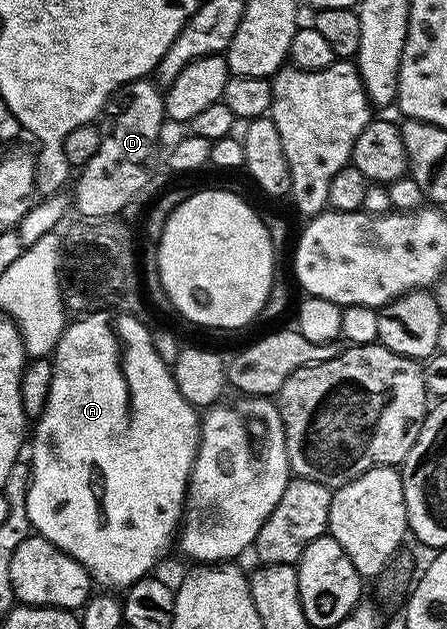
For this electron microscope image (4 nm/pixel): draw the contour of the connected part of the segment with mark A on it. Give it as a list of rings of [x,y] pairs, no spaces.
[[[96,311],[94,315],[77,317],[66,326],[65,331],[61,334],[61,340],[57,343],[57,349],[53,352],[51,358],[53,361],[53,376],[51,377],[51,393],[49,400],[45,406],[45,414],[36,420],[35,427],[37,432],[33,435],[33,467],[31,463],[31,478],[27,483],[25,493],[25,508],[27,509],[27,517],[29,518],[29,526],[38,535],[42,535],[47,541],[51,541],[59,549],[63,549],[63,553],[67,553],[75,561],[79,561],[79,565],[83,565],[89,570],[89,577],[94,584],[103,586],[105,589],[117,589],[113,587],[121,587],[127,589],[132,583],[138,583],[140,579],[146,578],[150,574],[149,571],[165,554],[169,551],[169,546],[174,546],[175,536],[178,534],[179,528],[183,522],[183,512],[187,506],[187,496],[189,494],[189,481],[193,477],[193,464],[197,462],[197,444],[199,442],[199,411],[198,408],[190,405],[183,397],[183,393],[179,393],[179,389],[173,380],[173,372],[170,364],[161,360],[159,353],[155,353],[155,345],[153,344],[153,336],[150,328],[145,328],[141,324],[142,320],[135,315],[126,315],[124,313],[114,313],[112,311]]]

